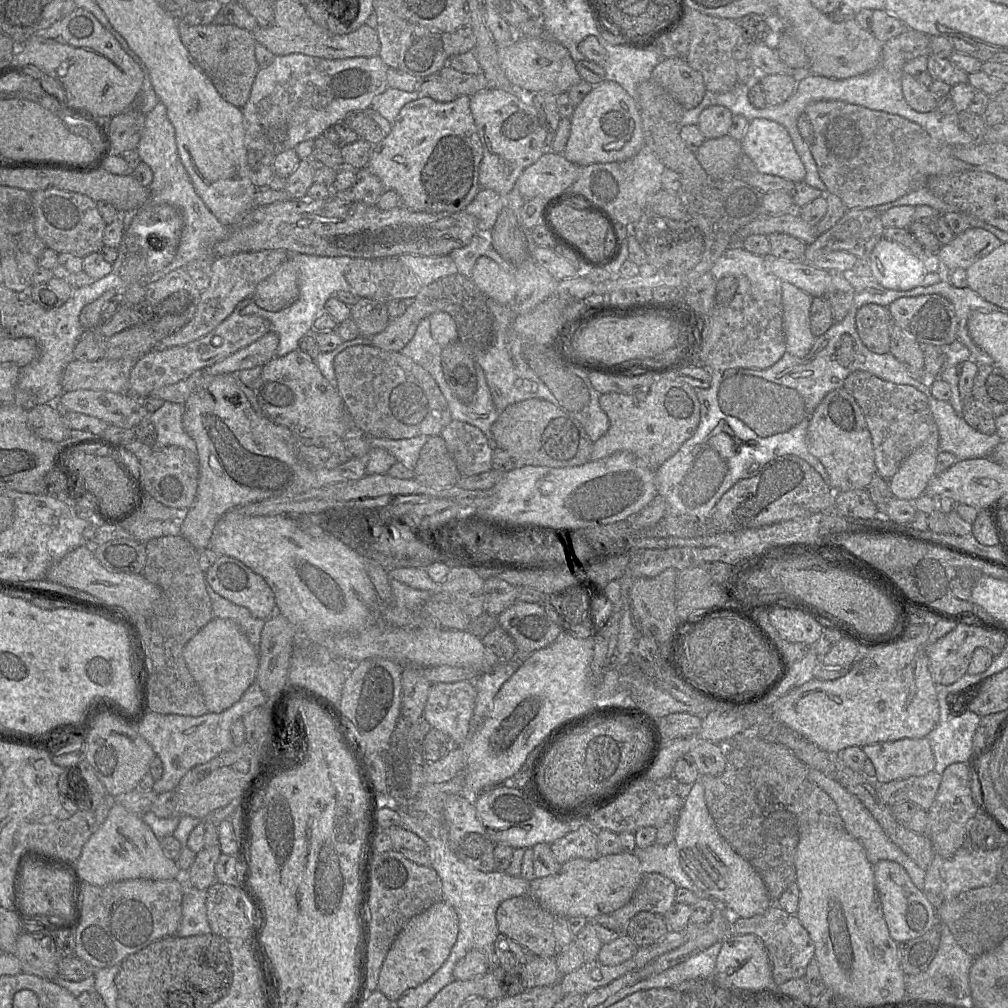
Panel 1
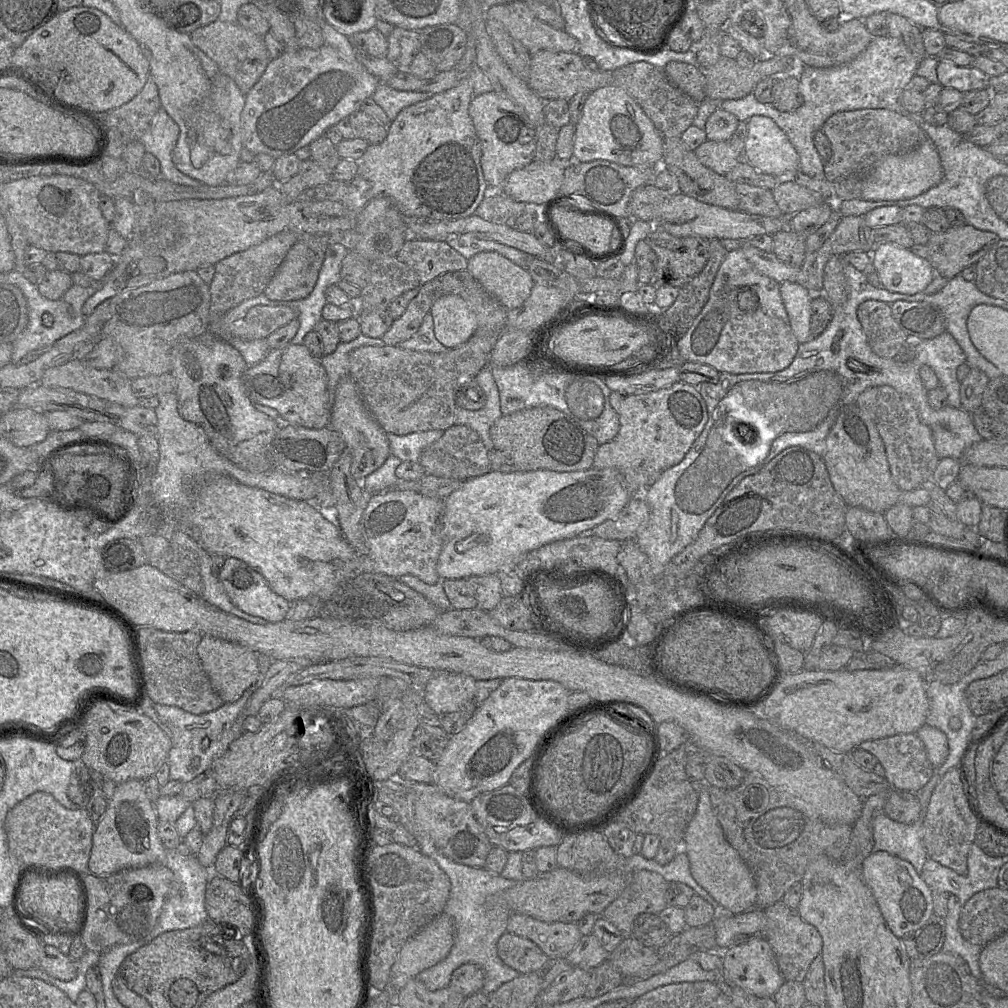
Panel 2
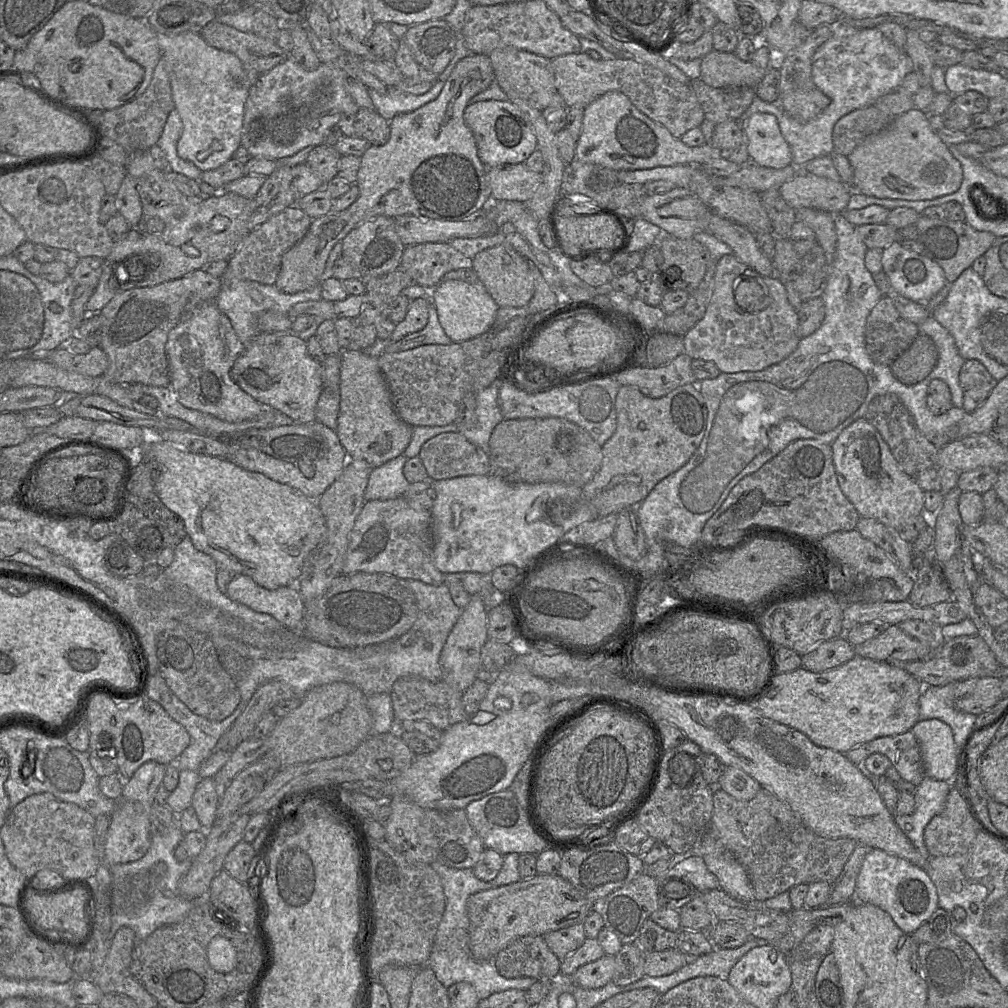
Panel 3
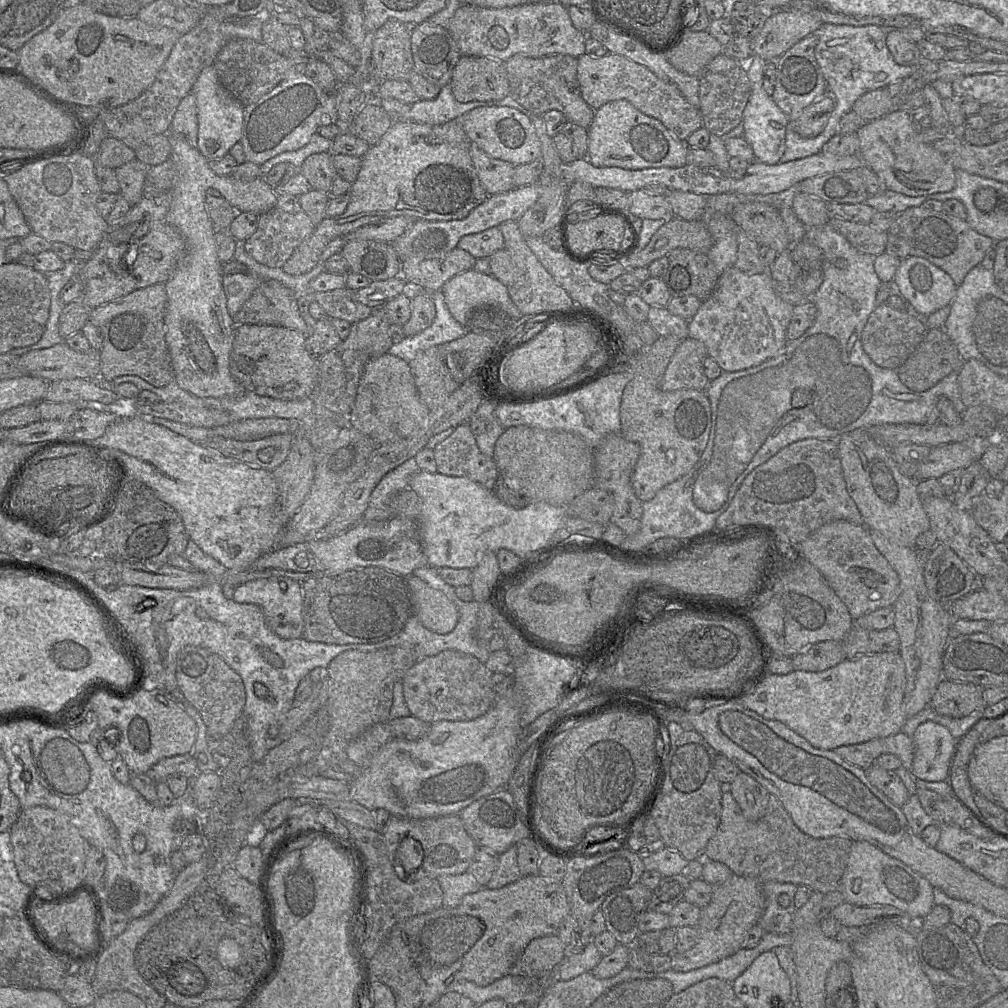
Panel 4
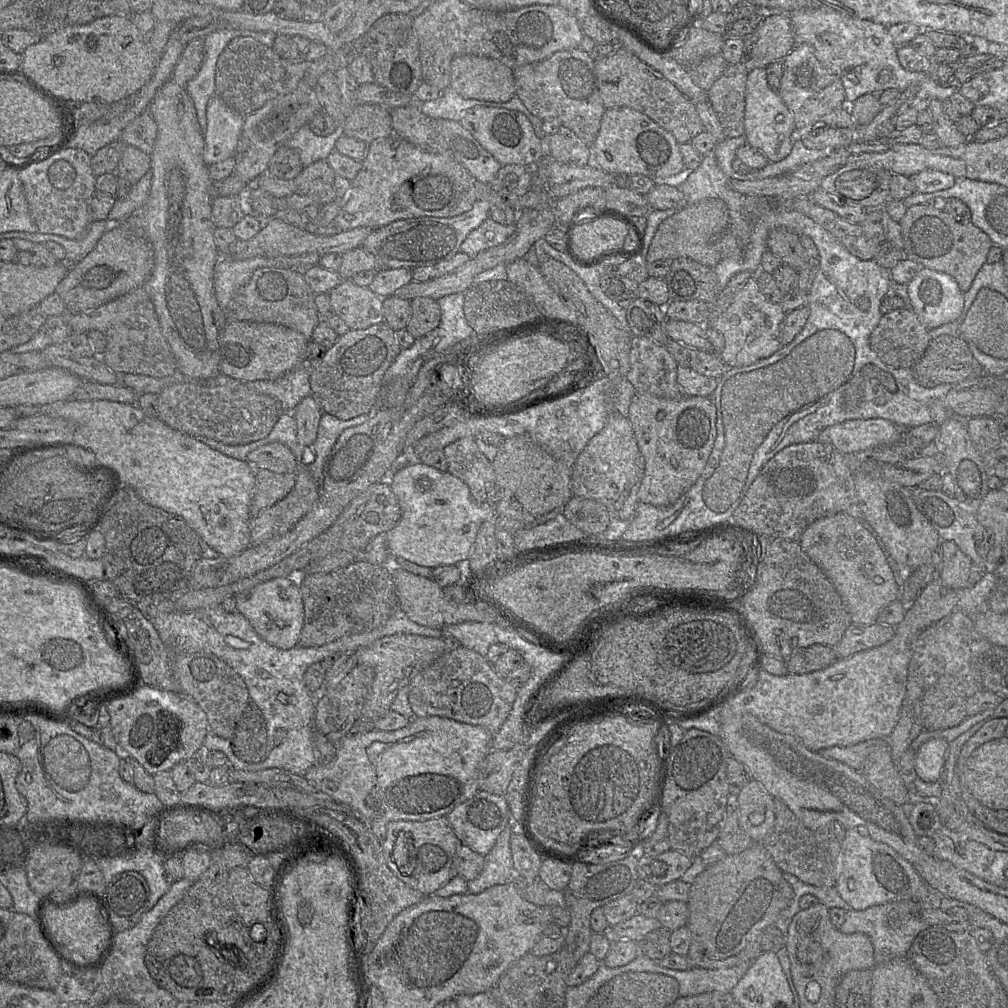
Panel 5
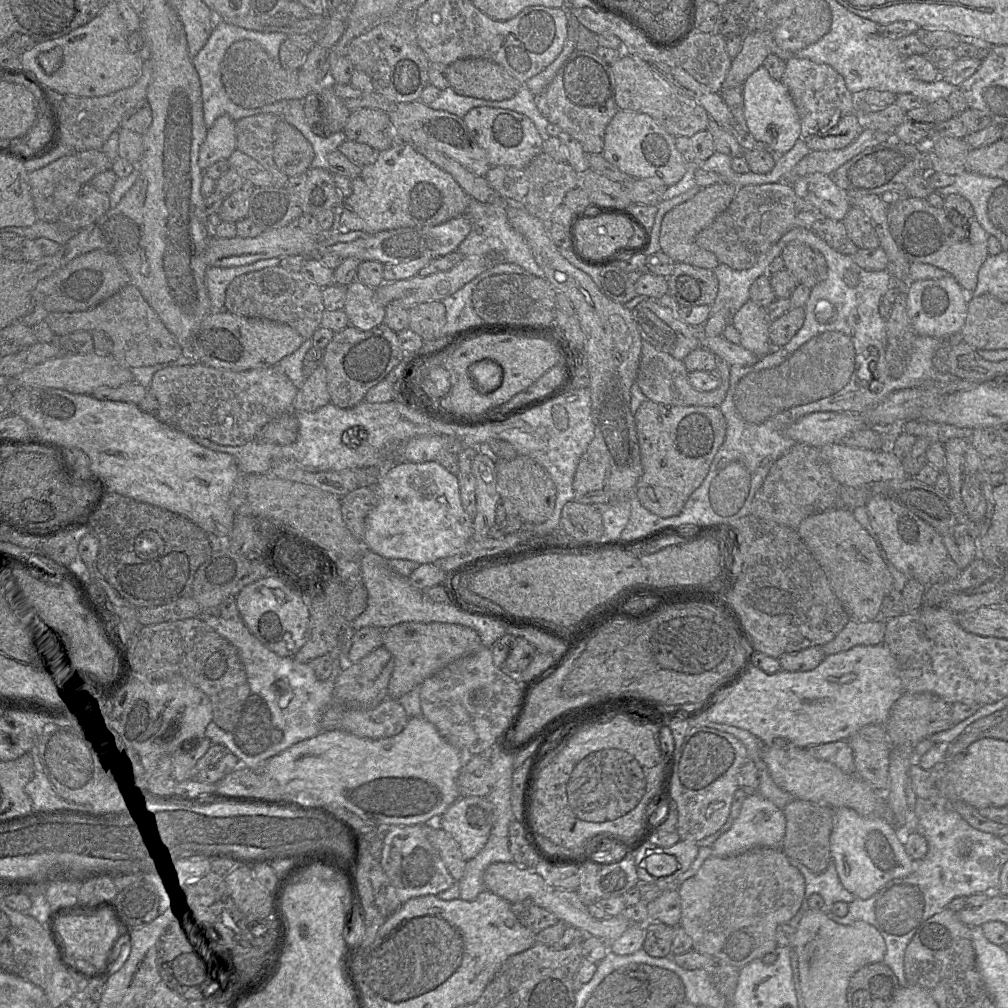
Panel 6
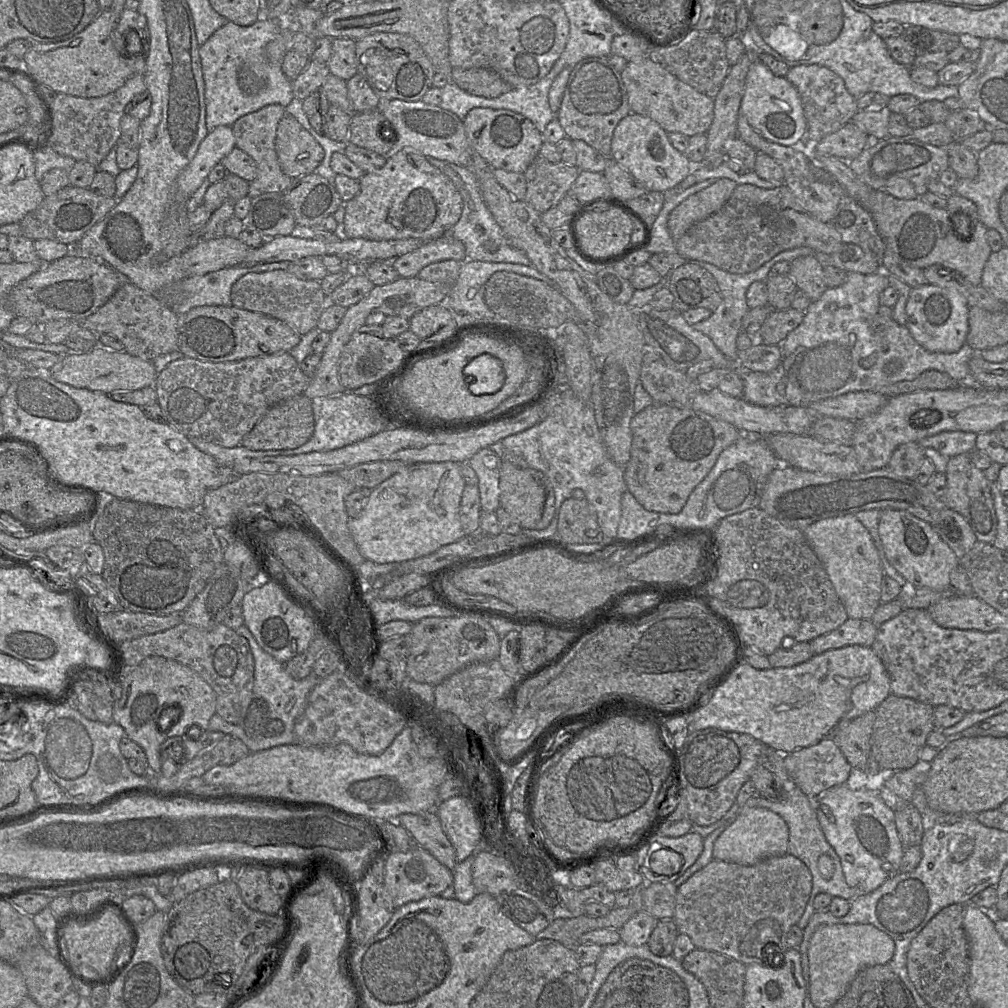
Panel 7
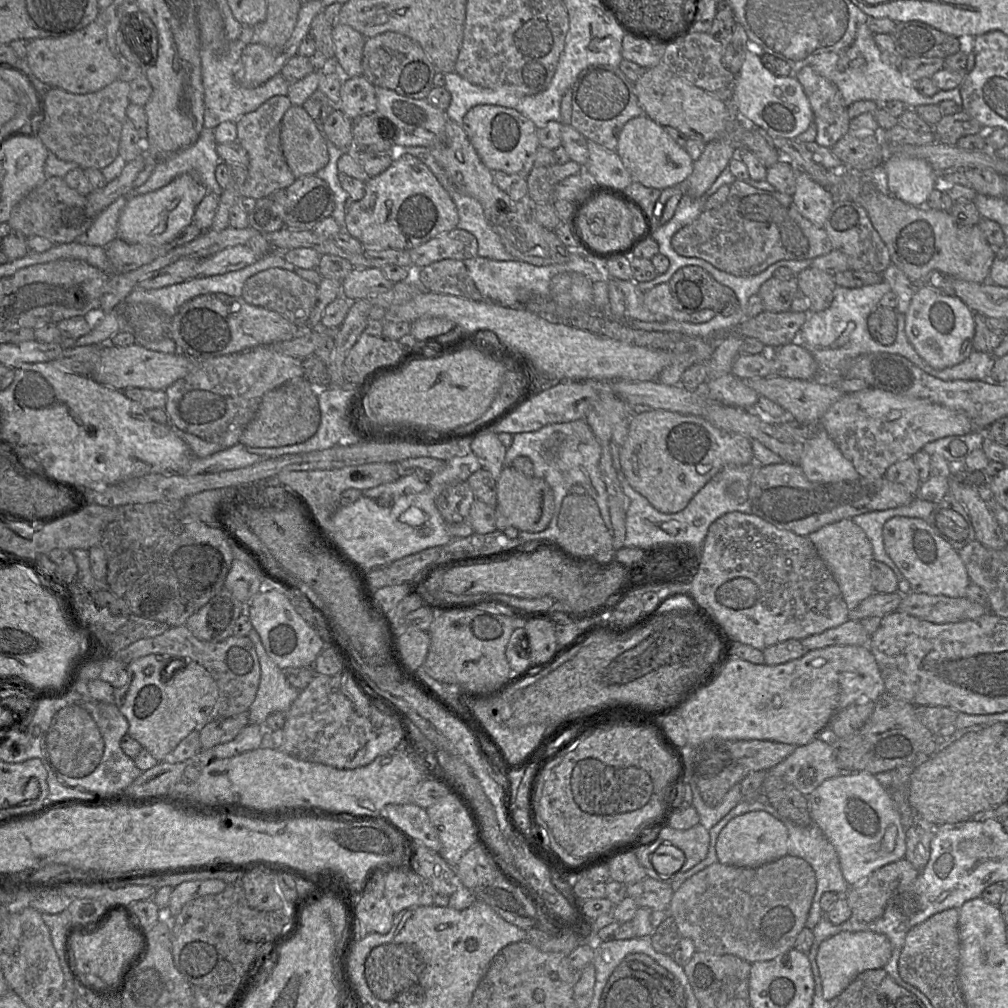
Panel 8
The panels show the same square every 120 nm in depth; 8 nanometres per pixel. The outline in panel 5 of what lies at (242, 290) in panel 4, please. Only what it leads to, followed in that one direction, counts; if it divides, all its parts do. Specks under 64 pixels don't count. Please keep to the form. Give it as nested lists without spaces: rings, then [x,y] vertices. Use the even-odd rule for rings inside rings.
[[[222,257],[214,268],[214,290],[220,308],[225,312],[233,295],[244,286],[255,270],[272,267],[272,259],[252,257],[244,260]]]

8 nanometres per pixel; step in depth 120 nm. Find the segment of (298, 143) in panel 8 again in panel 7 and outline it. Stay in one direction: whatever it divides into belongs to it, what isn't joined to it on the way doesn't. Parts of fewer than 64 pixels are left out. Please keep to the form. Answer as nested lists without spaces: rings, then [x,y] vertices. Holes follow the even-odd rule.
[[[286,112],[277,127],[275,150],[282,171],[292,179],[315,173],[325,155],[315,138]]]

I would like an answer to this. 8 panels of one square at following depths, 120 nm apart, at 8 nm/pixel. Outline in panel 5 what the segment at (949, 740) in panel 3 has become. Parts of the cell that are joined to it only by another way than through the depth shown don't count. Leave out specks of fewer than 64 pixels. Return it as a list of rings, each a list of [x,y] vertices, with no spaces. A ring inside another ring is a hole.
[[[931,739],[919,747],[914,771],[923,781],[938,781],[948,753],[948,745],[943,739]]]

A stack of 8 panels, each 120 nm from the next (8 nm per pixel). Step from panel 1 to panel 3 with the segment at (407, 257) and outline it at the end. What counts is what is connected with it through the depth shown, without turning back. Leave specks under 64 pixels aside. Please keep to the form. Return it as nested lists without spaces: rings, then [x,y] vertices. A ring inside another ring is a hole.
[[[432,242],[406,246],[400,261],[400,268],[411,276],[415,284],[427,290],[435,288],[446,273],[457,269],[468,269],[471,266],[472,259],[456,250],[449,242]]]

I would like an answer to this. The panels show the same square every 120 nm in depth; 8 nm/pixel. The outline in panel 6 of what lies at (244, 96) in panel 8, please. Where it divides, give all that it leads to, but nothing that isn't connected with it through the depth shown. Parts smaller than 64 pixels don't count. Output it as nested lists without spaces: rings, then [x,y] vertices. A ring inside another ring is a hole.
[[[217,21],[215,28],[210,34],[206,44],[202,49],[192,58],[192,64],[199,76],[201,84],[201,96],[203,102],[203,117],[205,126],[210,129],[214,121],[222,116],[228,115],[234,121],[238,121],[242,118],[258,115],[261,113],[272,113],[278,116],[283,115],[284,109],[288,101],[278,101],[273,104],[265,105],[261,108],[247,109],[238,106],[228,97],[224,85],[221,79],[221,62],[225,55],[227,49],[236,41],[239,40],[251,40],[258,43],[269,55],[270,58],[274,60],[279,60],[279,49],[281,44],[288,38],[288,35],[279,32],[259,32],[256,30],[248,30],[241,28],[225,21]]]

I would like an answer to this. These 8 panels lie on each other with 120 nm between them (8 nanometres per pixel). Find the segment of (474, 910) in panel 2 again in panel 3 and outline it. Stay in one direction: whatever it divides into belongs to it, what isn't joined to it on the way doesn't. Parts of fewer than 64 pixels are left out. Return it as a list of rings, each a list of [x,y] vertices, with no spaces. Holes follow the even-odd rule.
[[[433,862],[430,866],[441,879],[445,894],[445,910],[438,925],[426,966],[433,970],[436,978],[445,988],[457,982],[472,984],[480,1000],[509,989],[527,991],[537,981],[536,979],[528,977],[505,978],[497,971],[494,959],[476,960],[469,951],[467,901],[472,894],[492,888],[492,883],[477,878],[472,868],[451,868],[439,862]]]

